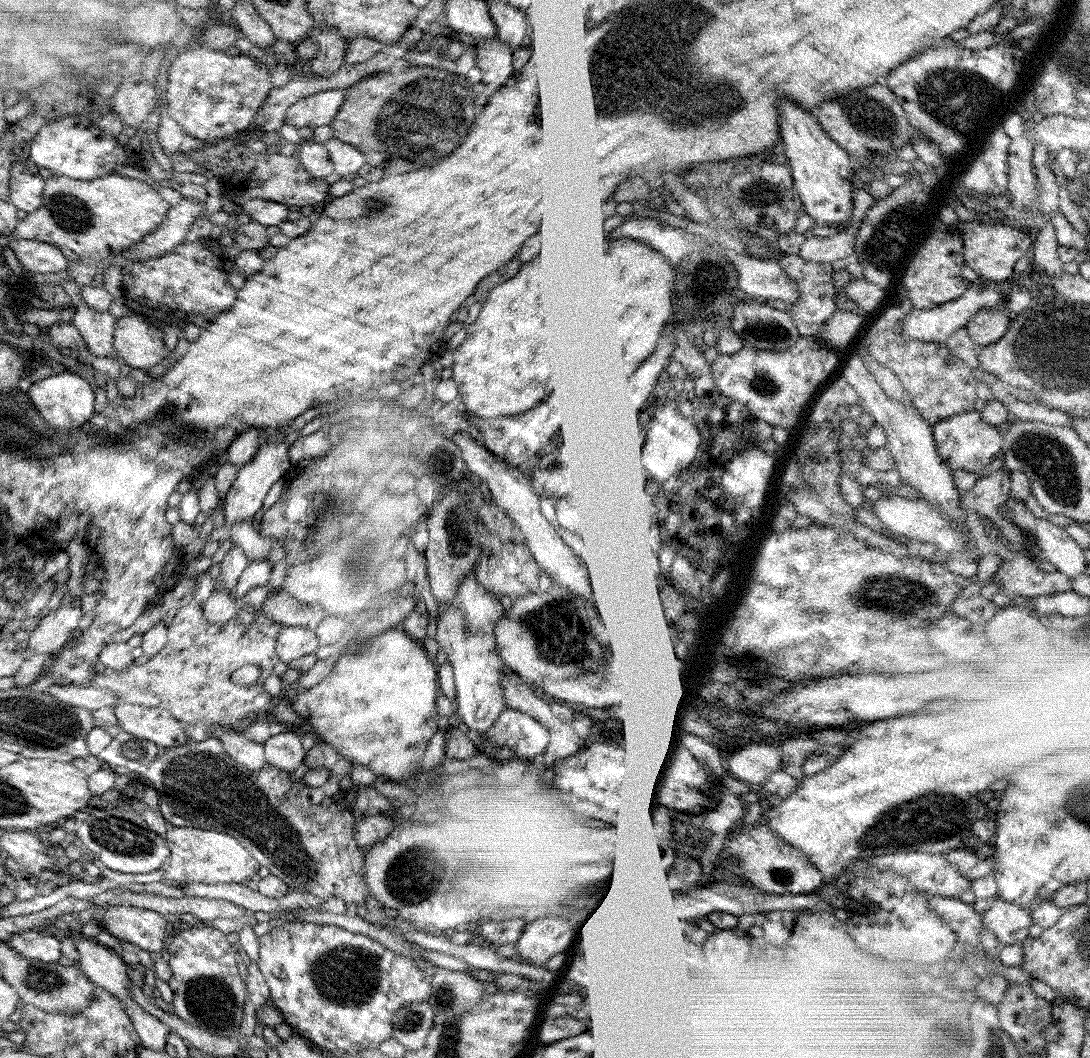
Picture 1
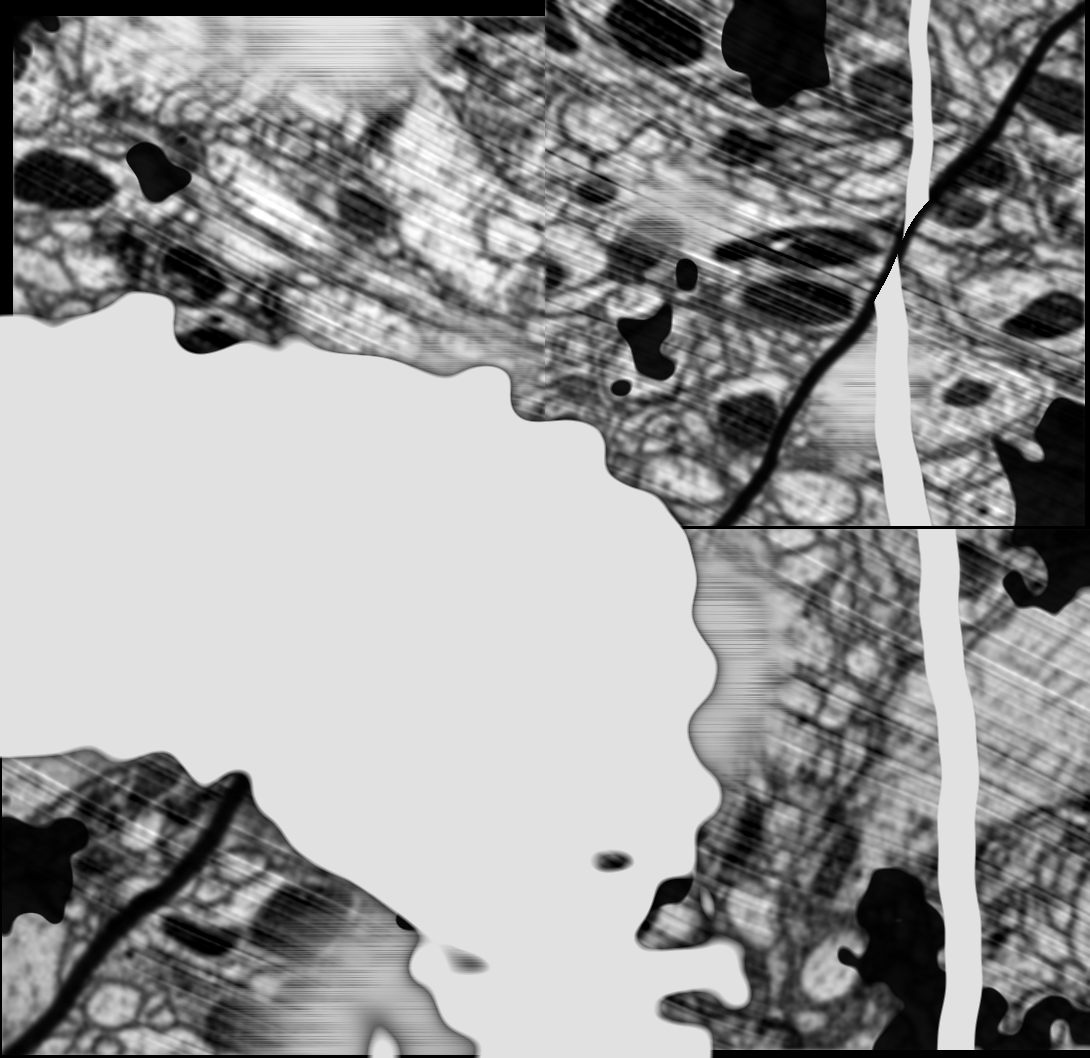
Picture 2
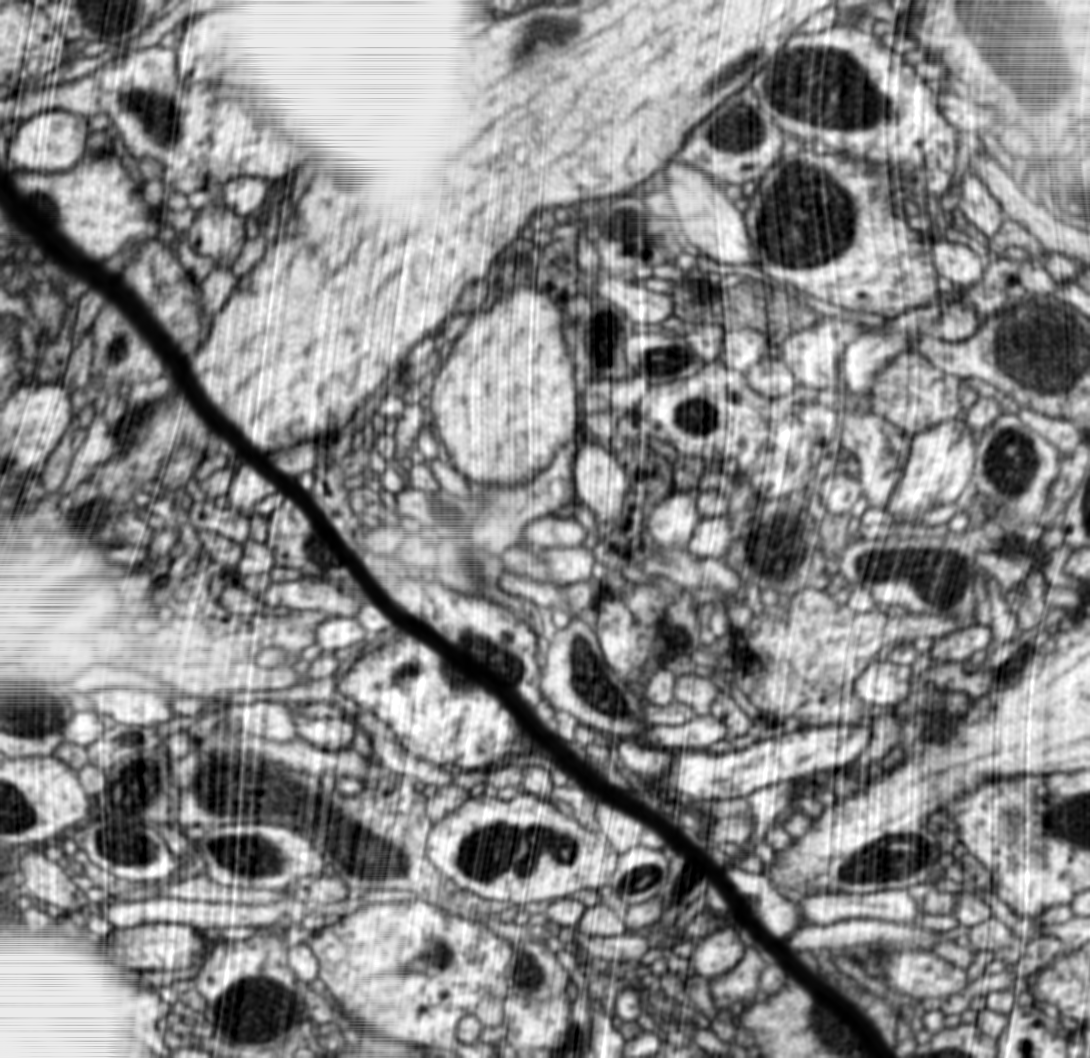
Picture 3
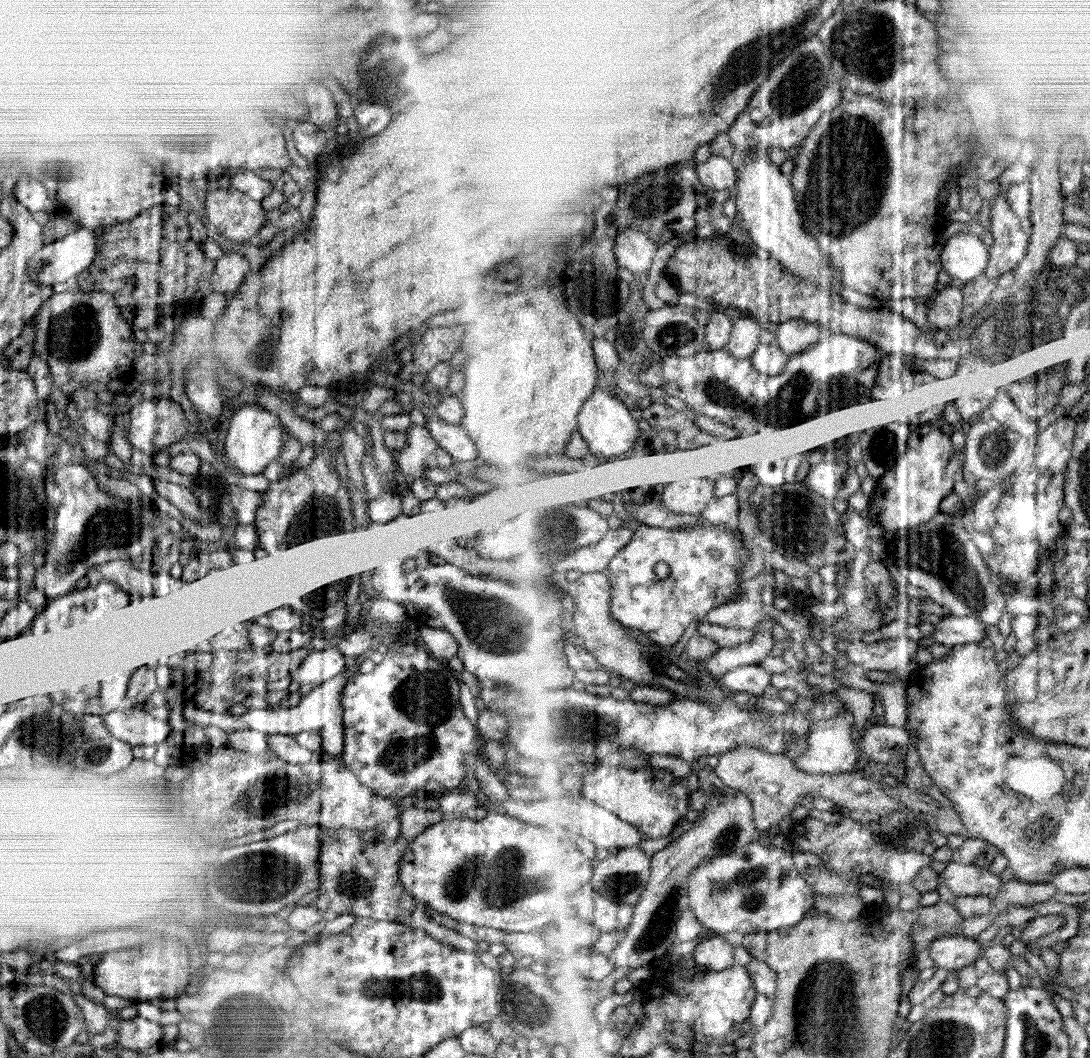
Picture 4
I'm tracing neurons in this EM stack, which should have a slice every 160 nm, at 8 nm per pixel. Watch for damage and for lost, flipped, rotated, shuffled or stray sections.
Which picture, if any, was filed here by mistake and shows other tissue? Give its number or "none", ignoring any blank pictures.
none

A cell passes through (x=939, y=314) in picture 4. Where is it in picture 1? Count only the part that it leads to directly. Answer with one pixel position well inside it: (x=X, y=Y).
(x=990, y=324)

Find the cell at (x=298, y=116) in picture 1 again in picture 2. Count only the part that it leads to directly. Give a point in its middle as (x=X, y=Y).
(x=817, y=566)

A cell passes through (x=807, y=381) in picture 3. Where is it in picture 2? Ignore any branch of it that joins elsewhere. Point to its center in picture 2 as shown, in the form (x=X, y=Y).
(x=242, y=867)

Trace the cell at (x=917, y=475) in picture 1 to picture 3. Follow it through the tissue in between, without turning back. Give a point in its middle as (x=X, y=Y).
(x=884, y=451)

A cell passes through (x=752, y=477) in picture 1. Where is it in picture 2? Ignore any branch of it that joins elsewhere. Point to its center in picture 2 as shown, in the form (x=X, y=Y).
(x=115, y=1005)

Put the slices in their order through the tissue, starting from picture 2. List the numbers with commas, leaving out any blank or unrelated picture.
2, 4, 3, 1

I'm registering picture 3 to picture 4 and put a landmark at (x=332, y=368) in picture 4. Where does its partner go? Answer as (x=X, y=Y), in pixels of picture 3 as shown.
(x=313, y=413)

